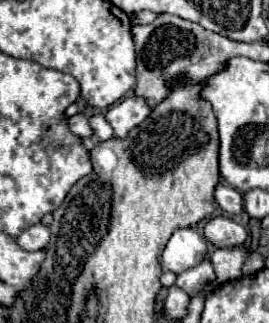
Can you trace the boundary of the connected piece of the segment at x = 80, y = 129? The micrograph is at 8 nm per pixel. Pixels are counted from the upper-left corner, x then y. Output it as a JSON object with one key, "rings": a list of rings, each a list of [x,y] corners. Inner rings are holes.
{"rings":[[[76,114],[68,120],[68,126],[74,134],[78,134],[80,138],[90,138],[94,132],[92,132],[92,126],[90,126],[90,120],[86,114]]]}

